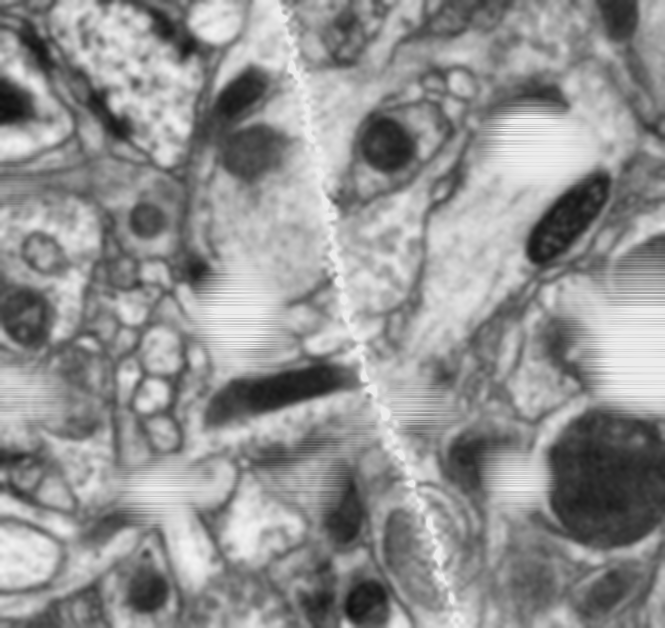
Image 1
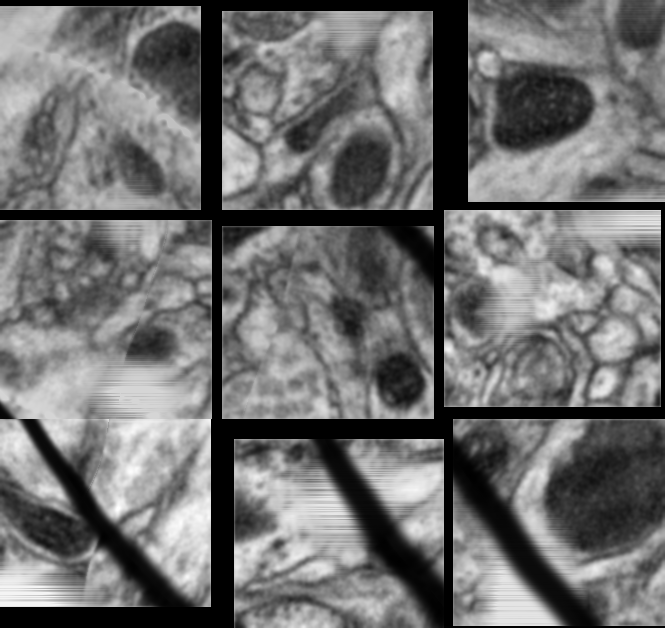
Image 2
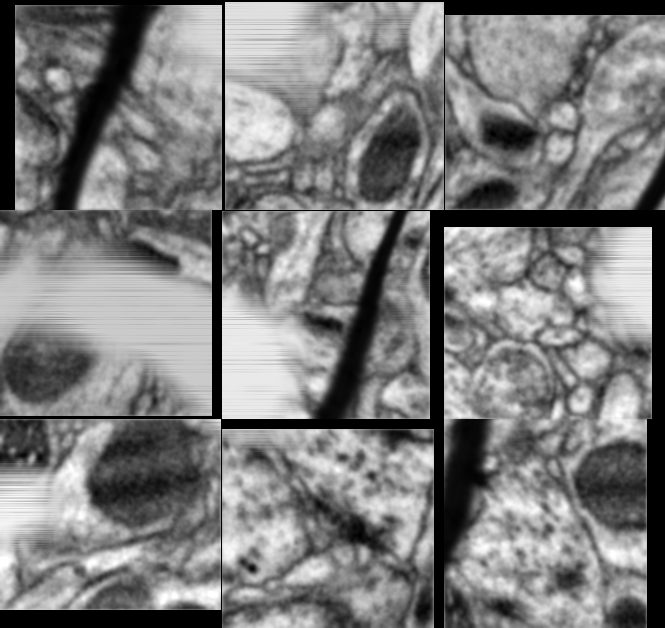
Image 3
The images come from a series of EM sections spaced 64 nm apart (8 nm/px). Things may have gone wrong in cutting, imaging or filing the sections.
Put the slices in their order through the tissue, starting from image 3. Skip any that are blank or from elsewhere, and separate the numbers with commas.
3, 2, 1

